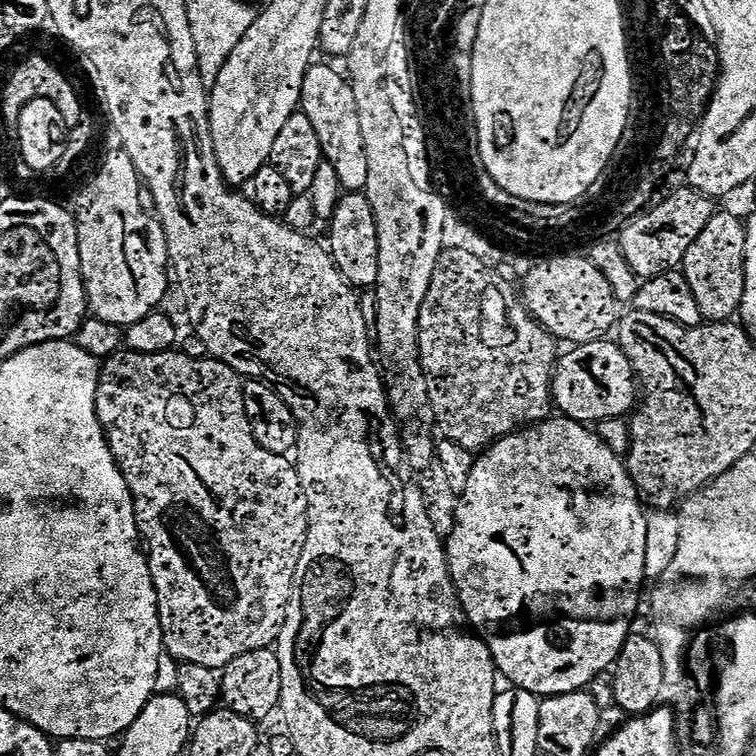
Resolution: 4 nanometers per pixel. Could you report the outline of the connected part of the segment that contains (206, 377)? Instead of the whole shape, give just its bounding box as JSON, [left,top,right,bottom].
[96,350,308,670]

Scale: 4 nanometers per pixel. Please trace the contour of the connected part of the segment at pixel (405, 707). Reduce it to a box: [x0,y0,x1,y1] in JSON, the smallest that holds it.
[306,670,422,750]

